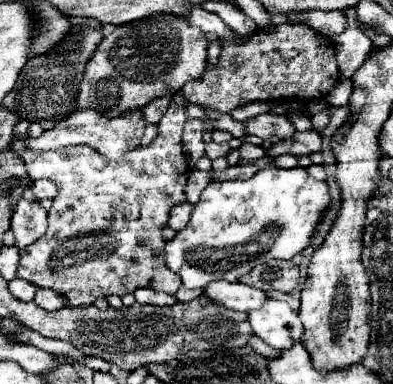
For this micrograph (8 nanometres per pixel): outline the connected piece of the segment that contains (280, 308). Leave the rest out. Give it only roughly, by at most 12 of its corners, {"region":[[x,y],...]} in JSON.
{"region":[[285,301],[249,311],[257,337],[275,349],[303,341],[303,325]]}

